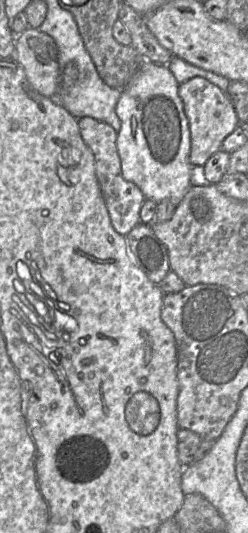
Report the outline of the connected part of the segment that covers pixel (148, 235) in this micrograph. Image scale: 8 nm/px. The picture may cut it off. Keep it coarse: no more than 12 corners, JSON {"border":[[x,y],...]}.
{"border":[[148,224],[126,236],[135,264],[159,285],[171,270],[166,246]]}

